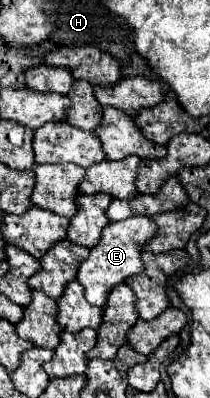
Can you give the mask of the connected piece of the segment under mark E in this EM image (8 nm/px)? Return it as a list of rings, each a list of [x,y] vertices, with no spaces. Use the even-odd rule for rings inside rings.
[[[143,215],[123,219],[123,221],[115,221],[115,223],[109,223],[107,227],[103,227],[99,243],[95,247],[91,247],[89,257],[79,265],[79,271],[77,271],[77,281],[83,285],[85,299],[91,305],[103,307],[105,301],[107,301],[107,293],[115,285],[123,283],[129,275],[143,271],[139,253],[141,253],[143,243],[147,239],[151,239],[151,235],[155,235],[155,225],[151,223],[149,217],[143,217]]]

